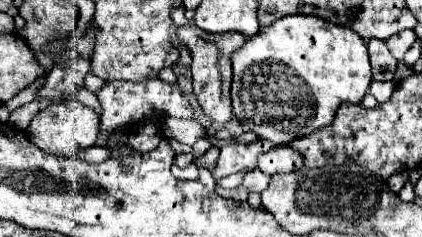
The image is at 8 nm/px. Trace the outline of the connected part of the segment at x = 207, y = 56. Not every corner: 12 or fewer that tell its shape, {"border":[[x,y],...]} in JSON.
{"border":[[177,29],[191,51],[193,93],[215,121],[229,121],[231,53],[239,33]]}

